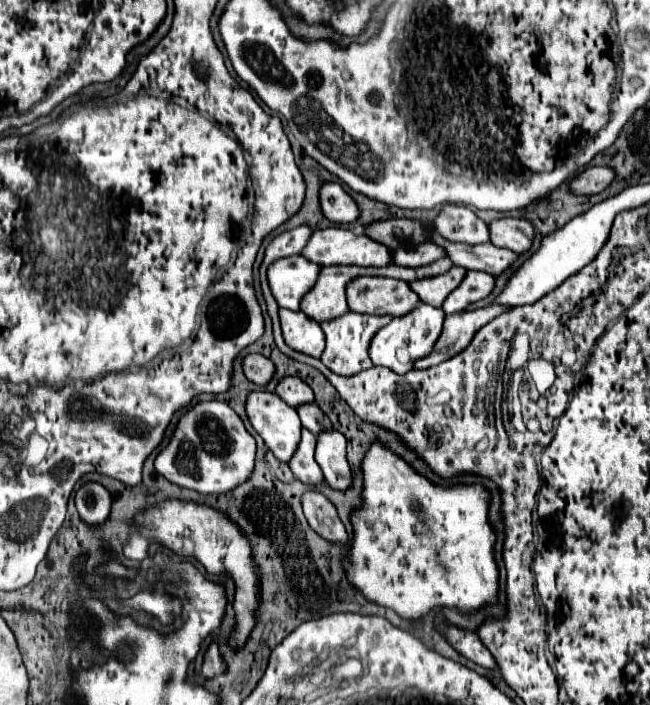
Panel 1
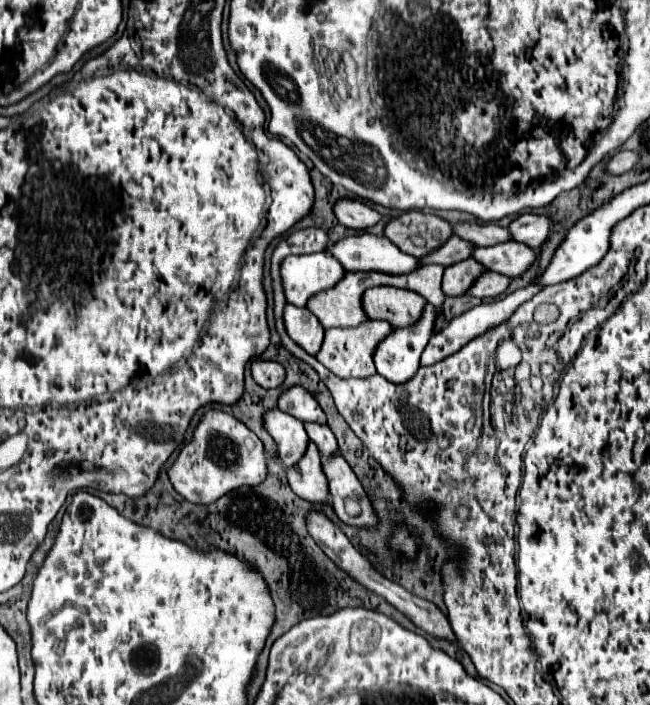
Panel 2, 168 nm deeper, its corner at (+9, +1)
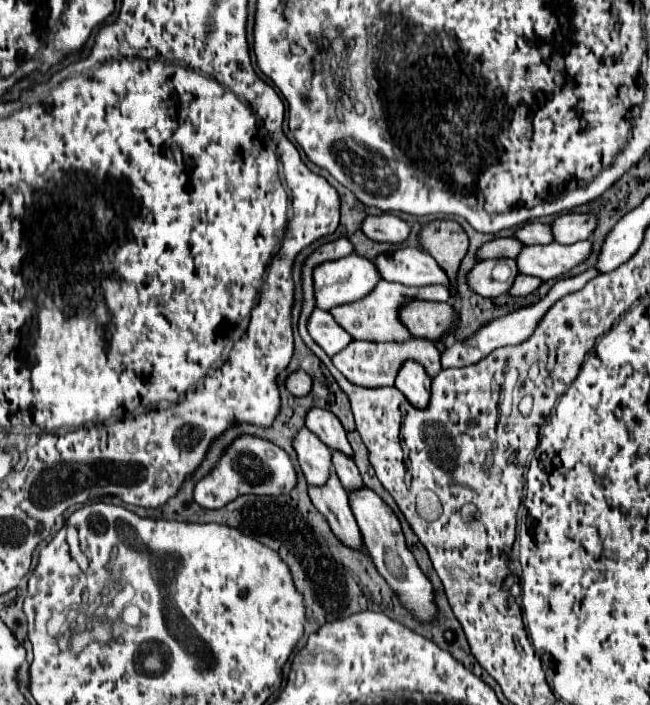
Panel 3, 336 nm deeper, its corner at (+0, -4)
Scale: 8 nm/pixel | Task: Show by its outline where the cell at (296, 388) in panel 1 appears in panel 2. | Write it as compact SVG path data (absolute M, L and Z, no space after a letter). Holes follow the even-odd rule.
M292 387L278 399L278 409L284 413L292 413L292 417L300 419L302 423L326 423L324 411L316 403L316 399L300 387Z

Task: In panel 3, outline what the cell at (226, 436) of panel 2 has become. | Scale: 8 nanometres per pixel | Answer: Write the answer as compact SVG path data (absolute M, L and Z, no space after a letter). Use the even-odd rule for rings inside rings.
M241 434L227 446L227 450L211 468L211 472L205 474L195 484L193 496L195 502L203 508L223 508L241 494L277 496L277 494L287 494L293 486L295 486L295 468L287 452L259 436Z

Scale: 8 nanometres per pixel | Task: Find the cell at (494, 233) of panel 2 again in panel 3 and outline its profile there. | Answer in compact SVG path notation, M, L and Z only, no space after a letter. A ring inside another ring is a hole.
M529 222L525 226L521 226L513 238L517 238L519 242L525 242L525 246L529 244L549 244L553 242L553 238L549 236L549 226L541 224L541 222Z

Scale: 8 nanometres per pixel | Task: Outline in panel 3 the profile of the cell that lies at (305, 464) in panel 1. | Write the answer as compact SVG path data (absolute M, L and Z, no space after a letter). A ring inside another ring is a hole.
M331 472L323 486L309 486L309 498L313 506L325 516L337 538L341 538L347 546L357 546L357 550L363 548L357 522L349 508L347 490L341 486L335 472Z

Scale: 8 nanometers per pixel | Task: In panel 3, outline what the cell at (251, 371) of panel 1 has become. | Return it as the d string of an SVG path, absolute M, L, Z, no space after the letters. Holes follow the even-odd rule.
M297 370L297 372L291 372L285 380L285 388L293 394L293 396L305 396L309 390L311 390L311 378L303 372L303 370Z

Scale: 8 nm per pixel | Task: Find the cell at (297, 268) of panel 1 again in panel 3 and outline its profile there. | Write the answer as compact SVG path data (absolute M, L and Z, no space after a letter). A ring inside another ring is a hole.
M349 254L339 260L329 260L313 270L313 290L315 290L315 308L321 310L331 310L333 306L345 304L345 302L355 302L357 298L363 298L373 286L377 284L377 270L371 260L361 258L357 254Z

